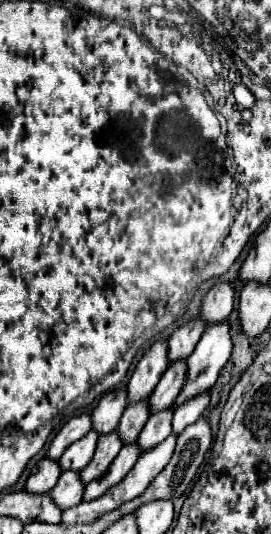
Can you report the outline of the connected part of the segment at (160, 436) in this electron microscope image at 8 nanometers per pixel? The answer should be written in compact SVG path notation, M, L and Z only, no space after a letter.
M171 408L163 410L163 412L157 412L153 414L145 428L141 430L139 438L137 438L137 444L139 444L139 450L141 452L147 452L149 448L155 448L157 444L161 444L169 434L171 434Z

